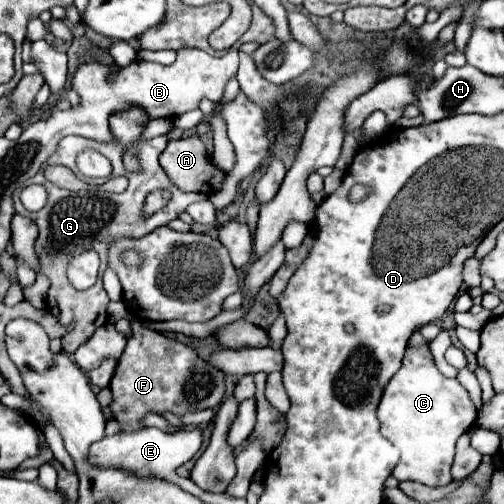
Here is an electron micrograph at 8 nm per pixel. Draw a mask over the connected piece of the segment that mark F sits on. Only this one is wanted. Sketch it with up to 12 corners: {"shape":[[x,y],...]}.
{"shape":[[123,300],[110,322],[132,335],[118,360],[112,416],[124,432],[146,414],[216,408],[224,372],[146,328]]}

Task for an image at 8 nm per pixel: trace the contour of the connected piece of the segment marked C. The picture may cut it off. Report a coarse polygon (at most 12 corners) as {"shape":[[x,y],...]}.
{"shape":[[428,346],[406,350],[376,414],[400,482],[444,486],[476,422]]}

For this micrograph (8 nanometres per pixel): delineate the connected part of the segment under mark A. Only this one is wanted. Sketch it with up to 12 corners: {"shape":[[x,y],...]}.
{"shape":[[198,136],[170,140],[160,166],[182,192],[212,196],[226,174]]}

